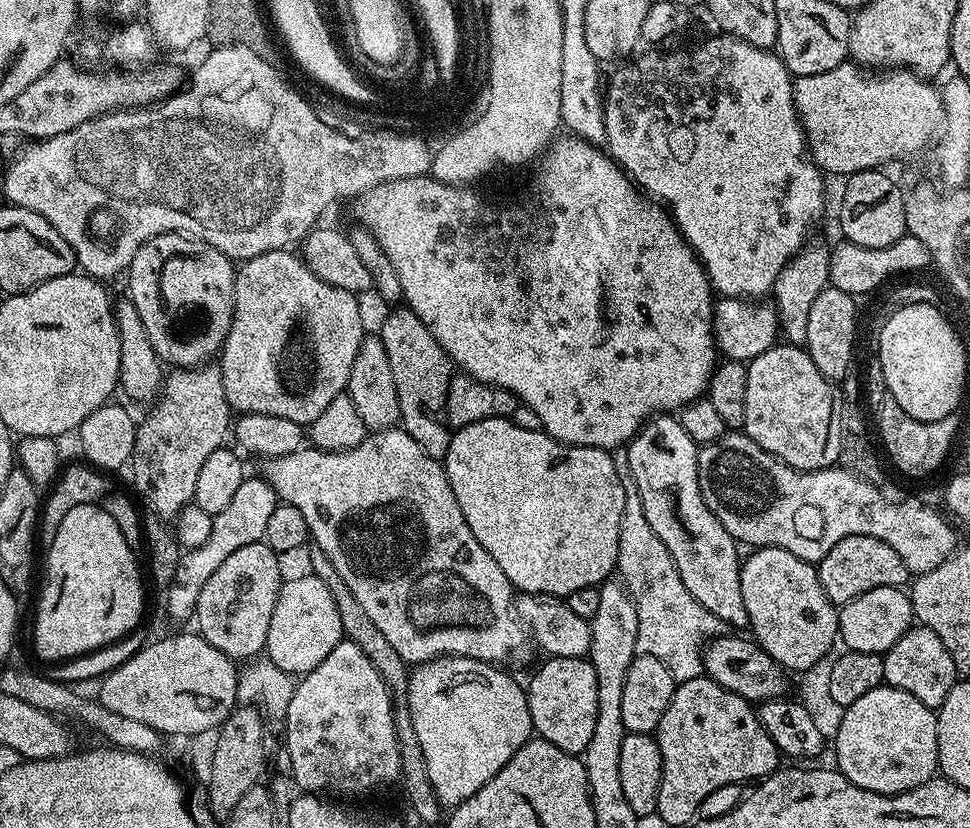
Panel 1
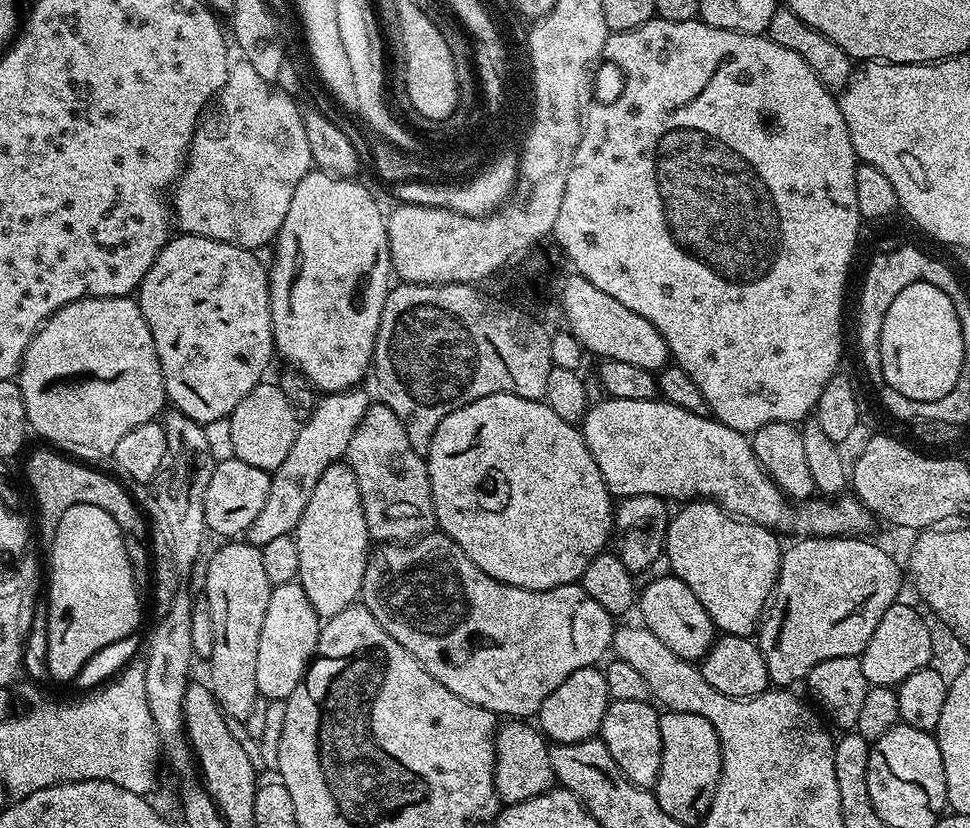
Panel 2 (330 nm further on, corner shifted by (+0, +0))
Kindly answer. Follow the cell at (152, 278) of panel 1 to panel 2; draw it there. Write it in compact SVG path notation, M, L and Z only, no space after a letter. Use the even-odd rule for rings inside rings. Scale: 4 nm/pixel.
M176 234L140 283L138 303L158 350L165 397L175 411L199 424L228 419L238 402L265 379L264 371L274 360L268 268L256 256L259 255L253 249L239 248L237 244Z

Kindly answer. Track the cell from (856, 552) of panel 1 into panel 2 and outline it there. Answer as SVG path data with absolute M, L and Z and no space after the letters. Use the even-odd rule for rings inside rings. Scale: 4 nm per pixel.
M809 536L783 549L780 572L764 606L758 625L758 643L766 658L769 681L776 686L796 686L810 674L814 666L832 658L859 657L870 642L870 634L882 622L882 614L897 603L902 589L901 565L876 542L856 536Z

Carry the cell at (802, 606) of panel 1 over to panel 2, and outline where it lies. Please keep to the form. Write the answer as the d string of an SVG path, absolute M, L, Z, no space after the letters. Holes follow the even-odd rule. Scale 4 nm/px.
M693 500L685 503L680 513L673 515L668 521L668 530L664 538L664 552L668 558L668 567L682 582L686 582L686 586L690 586L690 590L694 590L694 598L698 598L698 602L702 602L702 606L706 610L706 614L710 614L712 623L716 625L721 633L729 636L746 636L751 637L757 631L760 617L764 615L764 606L768 602L769 596L772 595L772 588L776 585L776 576L780 572L780 557L782 555L782 543L775 531L771 528L763 528L757 524L751 524L749 520L741 520L738 516L732 516L725 512L723 508L719 508L711 500Z

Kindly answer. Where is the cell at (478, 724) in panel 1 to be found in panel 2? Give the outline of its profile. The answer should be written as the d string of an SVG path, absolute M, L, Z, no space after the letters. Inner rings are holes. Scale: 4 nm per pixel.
M520 718L499 725L496 734L496 769L494 786L505 805L526 802L553 787L556 776L550 764L549 741L539 727Z

